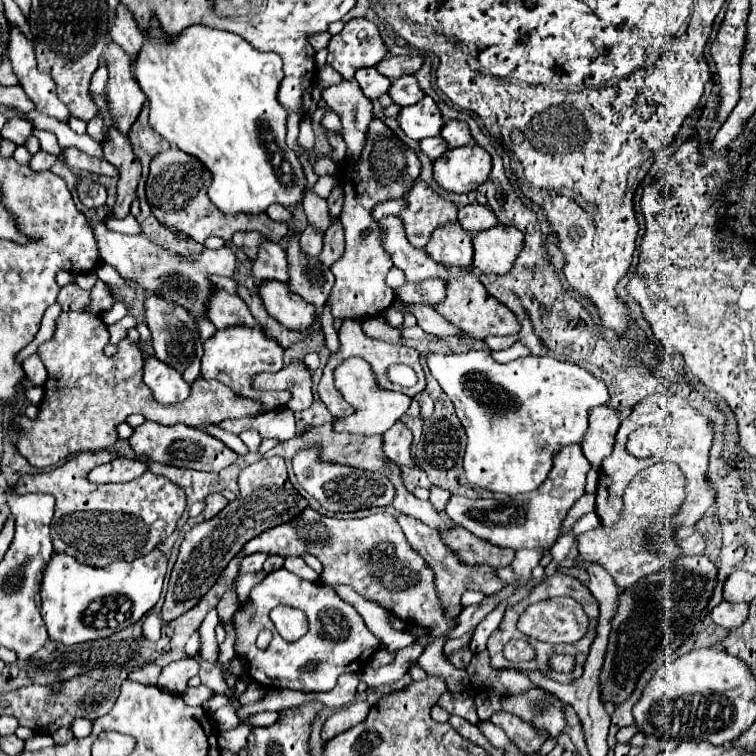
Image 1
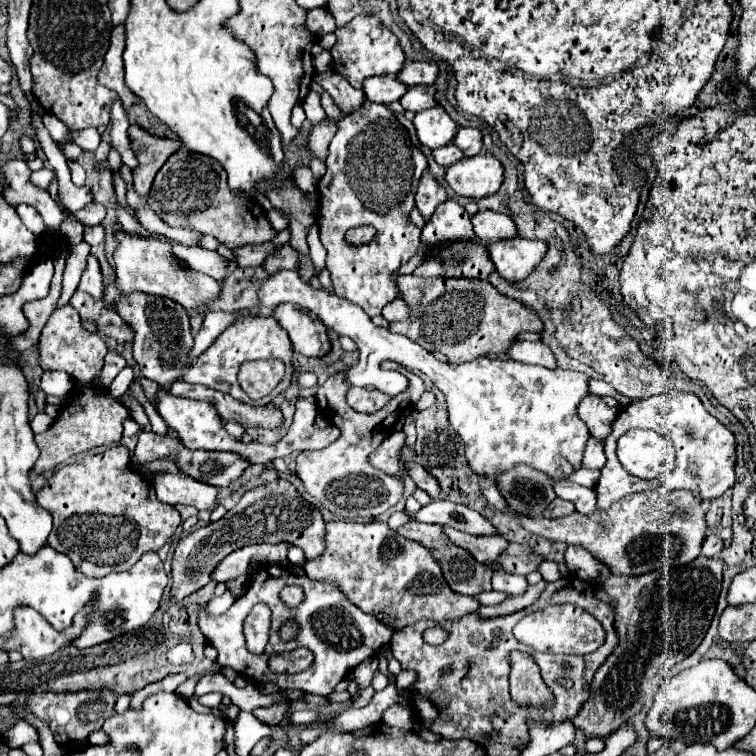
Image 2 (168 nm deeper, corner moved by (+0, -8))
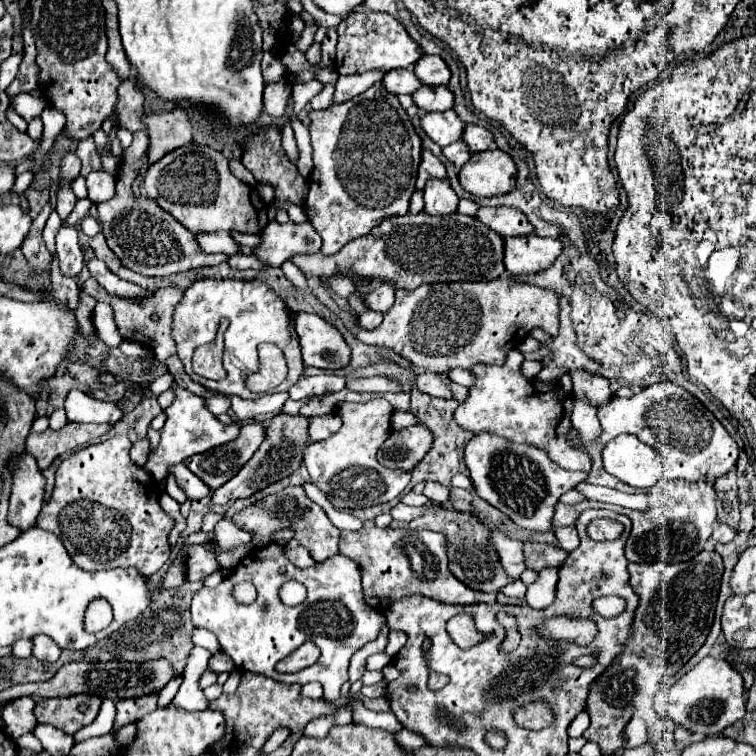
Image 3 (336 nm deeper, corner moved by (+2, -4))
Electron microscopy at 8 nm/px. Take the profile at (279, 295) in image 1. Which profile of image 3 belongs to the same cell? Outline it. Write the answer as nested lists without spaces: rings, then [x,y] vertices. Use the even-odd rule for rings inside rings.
[[[296,313],[294,325],[300,335],[304,365],[336,371],[350,363],[350,345],[334,325],[310,313]]]

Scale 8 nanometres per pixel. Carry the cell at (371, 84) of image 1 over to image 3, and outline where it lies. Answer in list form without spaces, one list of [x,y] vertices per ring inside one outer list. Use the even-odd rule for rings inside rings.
[[[392,69],[386,73],[382,83],[384,83],[386,91],[394,93],[394,95],[414,93],[418,87],[422,87],[422,83],[416,79],[412,69]]]

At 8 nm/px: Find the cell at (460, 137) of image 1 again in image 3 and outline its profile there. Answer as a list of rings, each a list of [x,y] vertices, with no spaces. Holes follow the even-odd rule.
[[[466,125],[462,139],[470,147],[470,153],[486,151],[494,143],[494,135],[486,127],[480,127],[480,125]]]

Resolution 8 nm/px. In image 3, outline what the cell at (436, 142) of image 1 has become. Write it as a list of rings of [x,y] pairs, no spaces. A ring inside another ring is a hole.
[[[456,141],[456,143],[448,145],[448,147],[444,147],[442,151],[444,151],[444,157],[448,161],[452,161],[456,167],[462,167],[472,157],[470,149],[468,149],[468,145],[464,141]]]

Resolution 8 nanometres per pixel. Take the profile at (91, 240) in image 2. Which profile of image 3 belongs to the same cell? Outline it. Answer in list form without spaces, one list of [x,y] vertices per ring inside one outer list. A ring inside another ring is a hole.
[[[60,227],[56,235],[56,255],[60,261],[60,271],[66,277],[76,277],[82,271],[84,253],[78,245],[78,229]]]

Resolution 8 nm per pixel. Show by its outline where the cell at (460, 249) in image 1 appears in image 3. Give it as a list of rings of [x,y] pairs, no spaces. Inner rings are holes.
[[[448,177],[444,179],[432,179],[424,187],[424,201],[426,207],[424,211],[430,215],[446,215],[446,213],[456,213],[458,197],[454,189],[450,187]]]

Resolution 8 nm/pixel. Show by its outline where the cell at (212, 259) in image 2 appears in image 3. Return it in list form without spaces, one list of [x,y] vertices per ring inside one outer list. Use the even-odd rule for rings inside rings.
[[[236,253],[236,255],[232,255],[230,259],[228,259],[228,263],[230,263],[230,267],[232,269],[266,269],[268,265],[264,263],[264,261],[260,261],[260,259],[256,259],[256,257],[250,257],[250,255],[244,255],[244,253]]]

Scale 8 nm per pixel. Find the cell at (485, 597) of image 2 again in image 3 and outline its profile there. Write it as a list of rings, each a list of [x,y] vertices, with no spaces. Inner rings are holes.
[[[518,579],[518,581],[510,583],[510,585],[506,585],[506,587],[502,589],[502,593],[504,593],[504,595],[508,595],[508,597],[524,599],[524,595],[526,595],[526,585],[524,585],[524,583]]]

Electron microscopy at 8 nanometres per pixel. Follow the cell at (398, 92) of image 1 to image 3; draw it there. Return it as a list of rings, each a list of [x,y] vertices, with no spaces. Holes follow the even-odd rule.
[[[422,85],[418,91],[412,93],[412,97],[422,113],[446,111],[446,109],[452,109],[452,105],[454,105],[454,93],[448,87]]]

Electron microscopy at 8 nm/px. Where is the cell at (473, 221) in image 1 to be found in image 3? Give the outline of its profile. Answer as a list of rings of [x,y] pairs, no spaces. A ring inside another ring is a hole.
[[[480,207],[476,217],[502,237],[530,235],[534,231],[526,215],[512,207]]]

